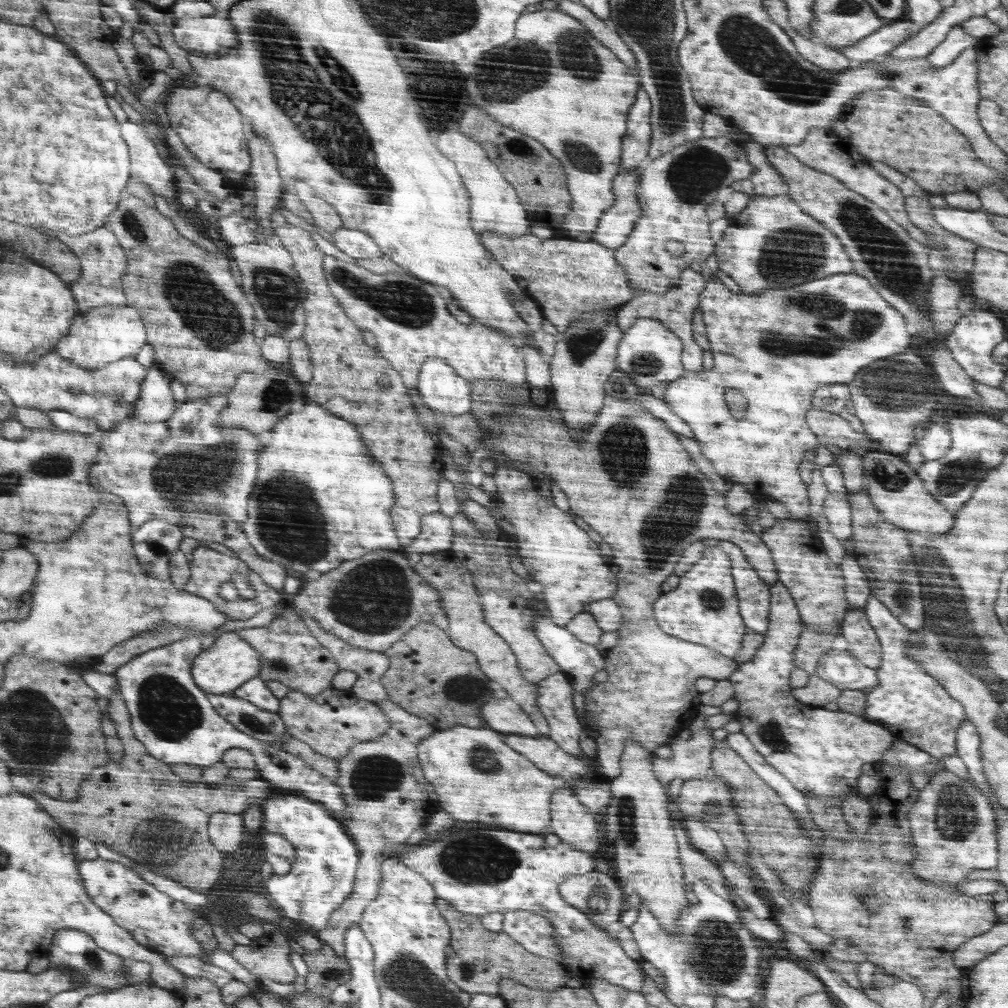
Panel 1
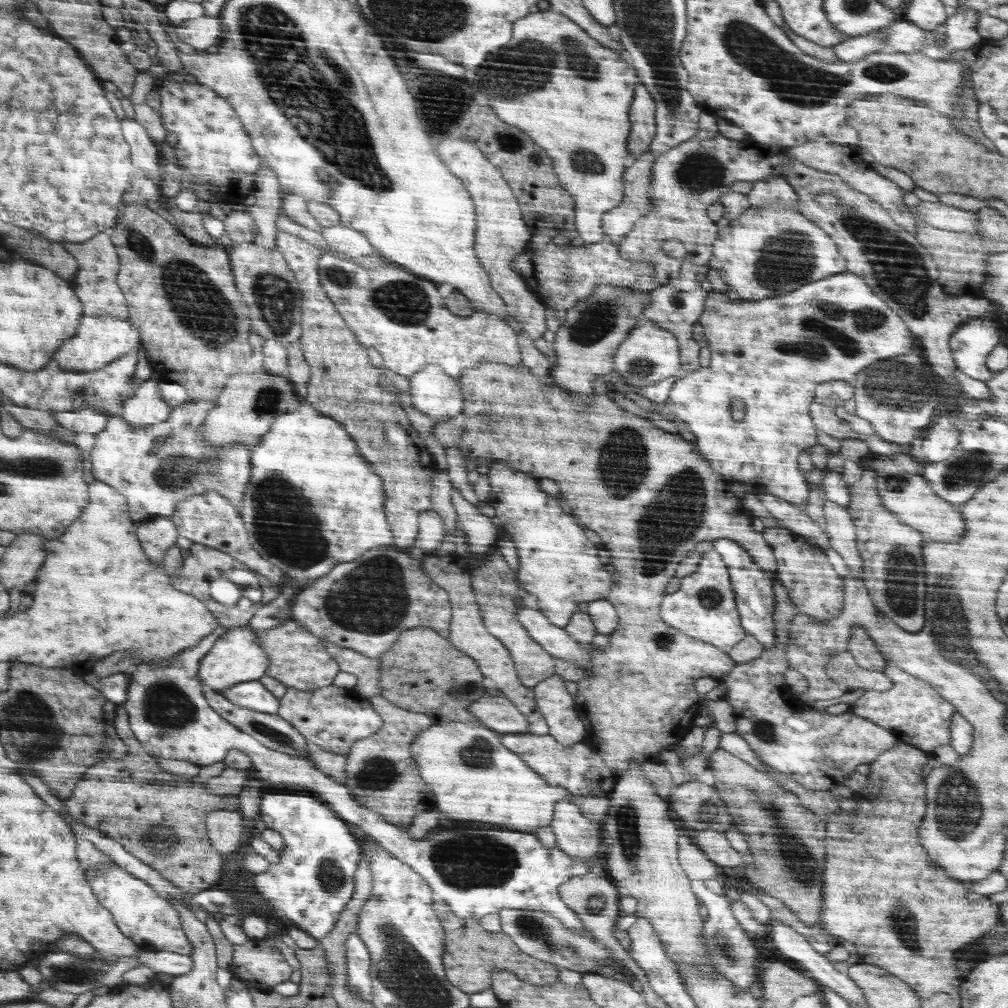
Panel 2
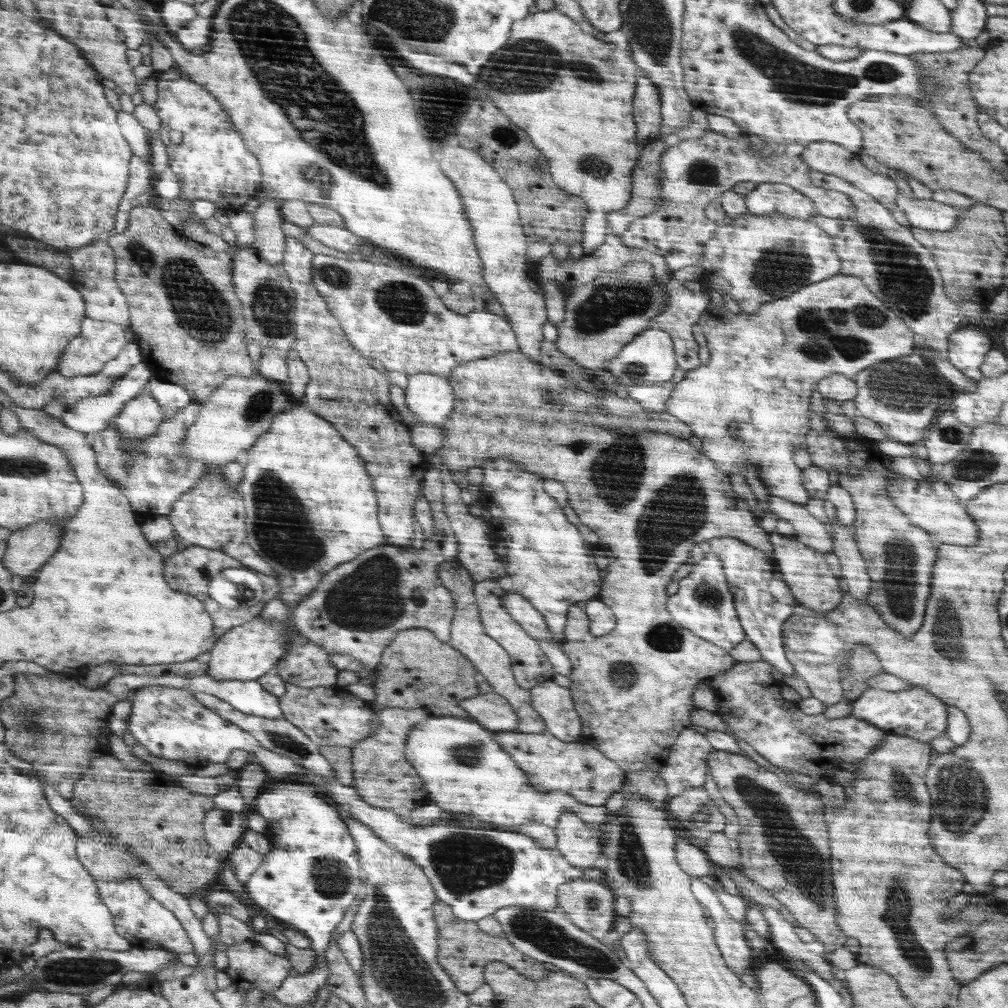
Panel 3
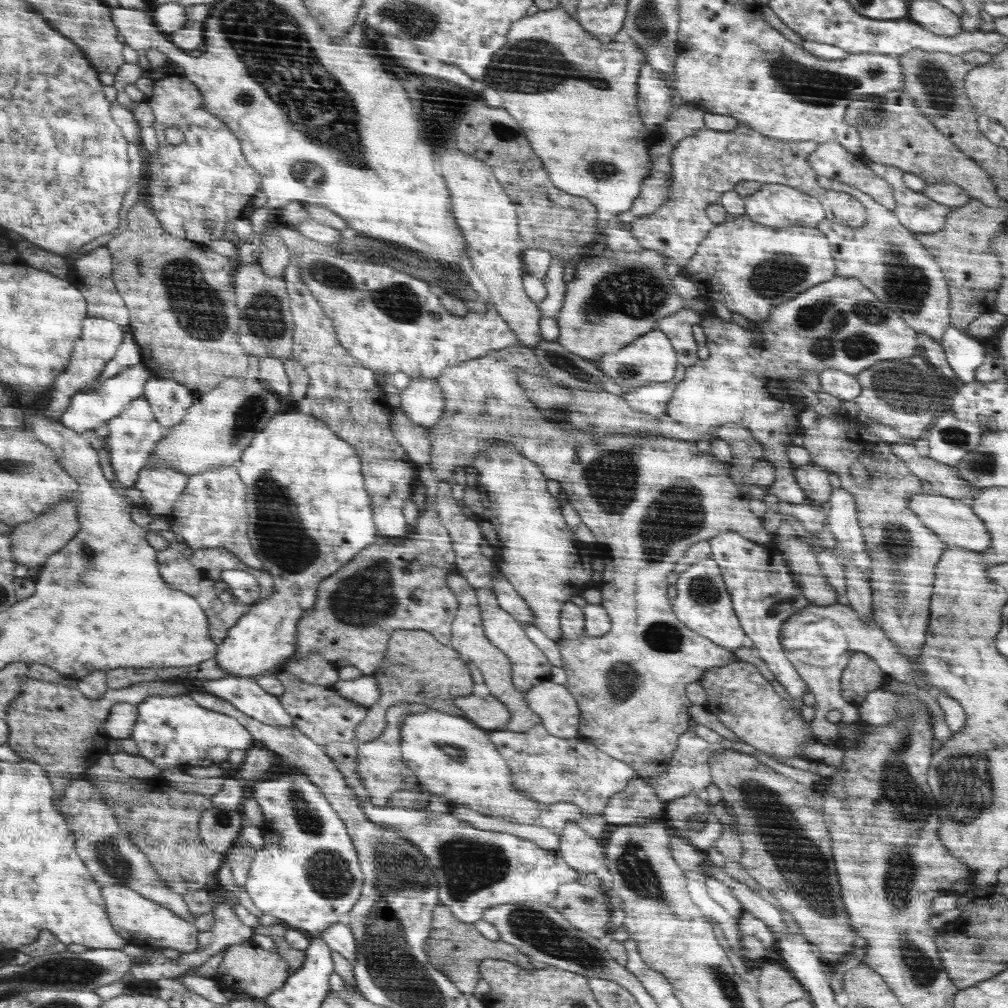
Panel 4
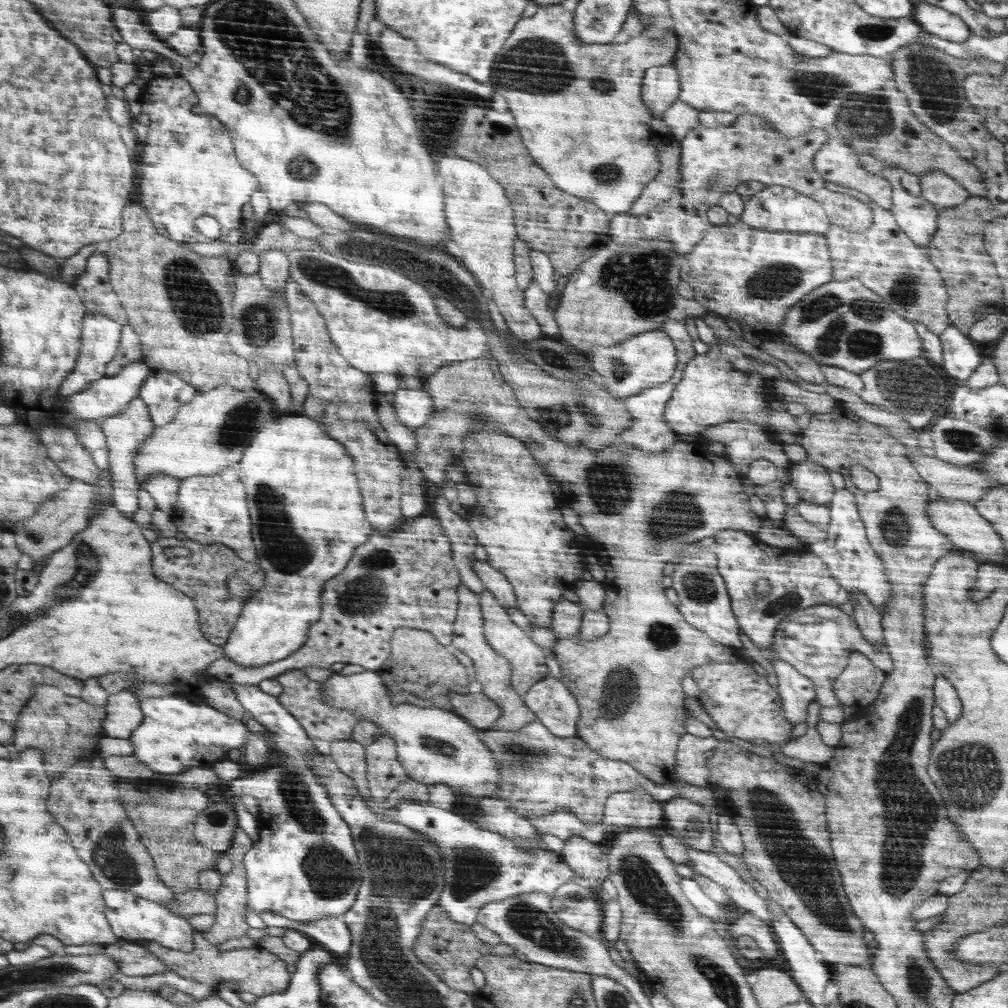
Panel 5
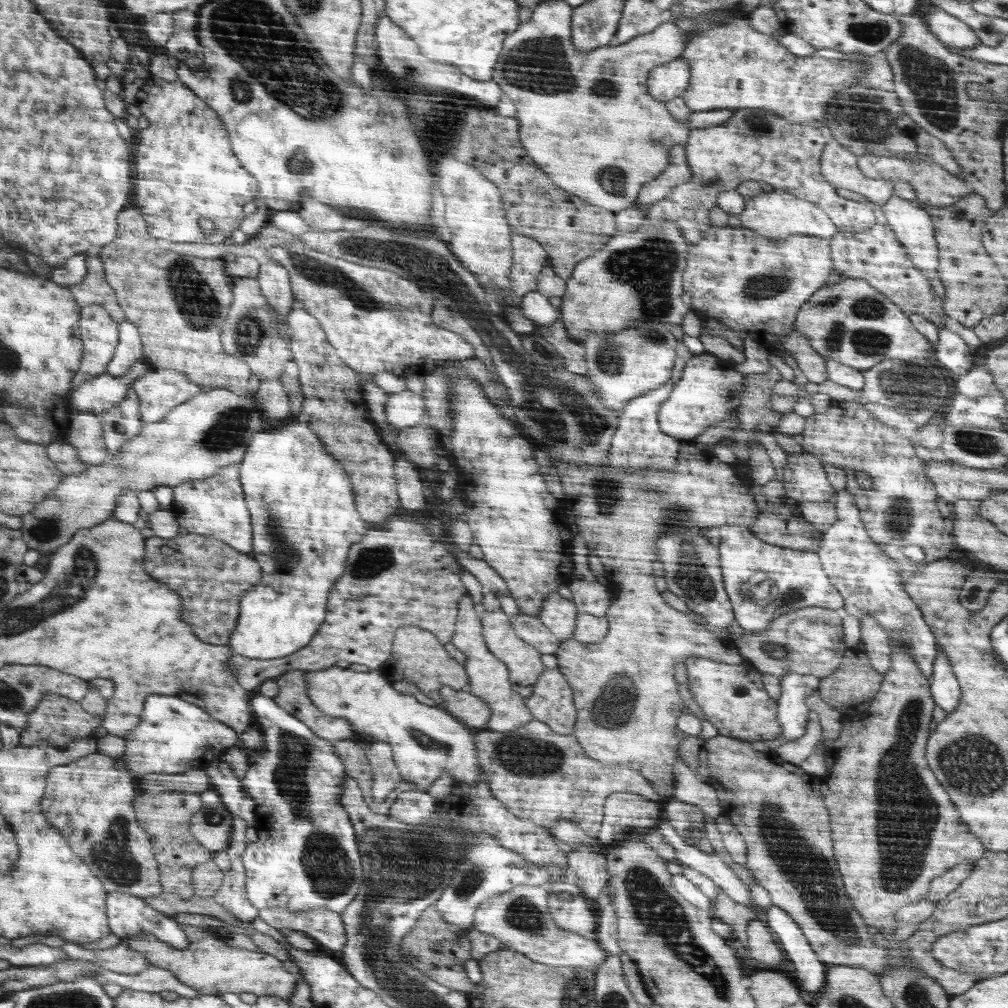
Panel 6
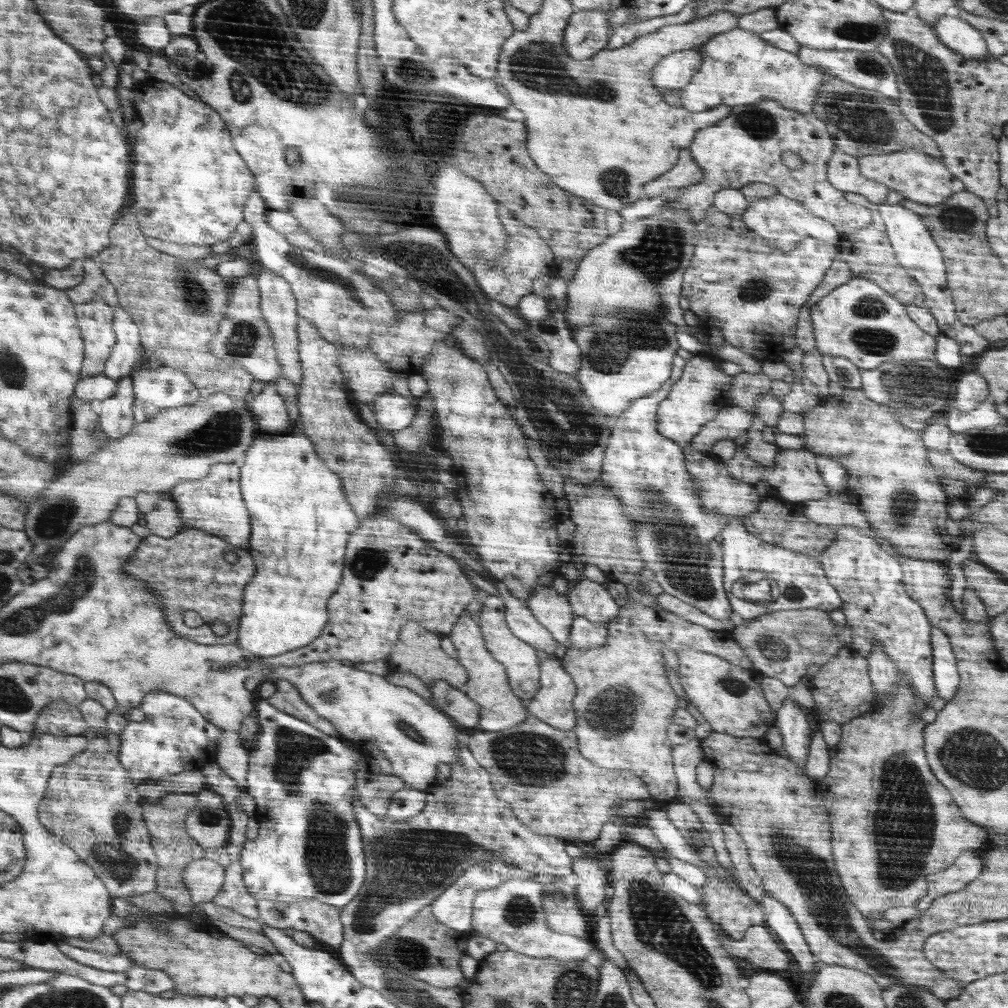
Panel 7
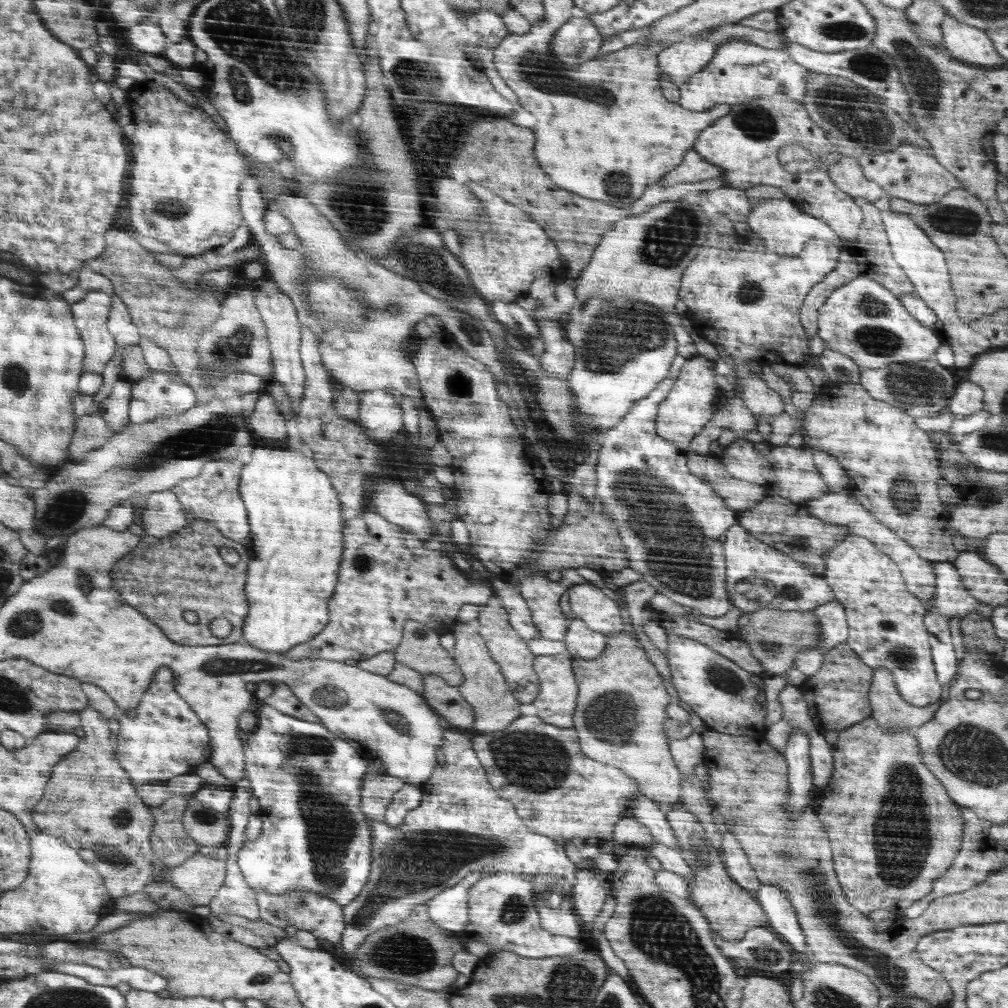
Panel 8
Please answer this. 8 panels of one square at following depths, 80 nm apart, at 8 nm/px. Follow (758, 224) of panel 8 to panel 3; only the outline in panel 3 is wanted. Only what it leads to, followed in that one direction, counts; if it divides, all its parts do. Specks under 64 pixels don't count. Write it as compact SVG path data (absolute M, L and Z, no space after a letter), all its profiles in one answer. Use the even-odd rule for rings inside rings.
M757 183L757 187L745 195L748 212L755 215L786 215L810 219L817 208L807 195L784 183Z

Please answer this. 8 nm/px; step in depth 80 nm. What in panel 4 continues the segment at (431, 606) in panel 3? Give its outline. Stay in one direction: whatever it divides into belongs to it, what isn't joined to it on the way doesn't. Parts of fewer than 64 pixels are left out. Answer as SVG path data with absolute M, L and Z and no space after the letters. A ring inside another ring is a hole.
M428 464L419 467L419 483L429 495L425 512L420 514L416 525L399 540L378 536L376 541L364 549L353 561L332 573L328 582L320 586L320 602L299 622L298 649L289 659L301 659L310 653L318 653L334 664L346 660L362 671L363 675L374 674L386 658L390 638L398 630L424 630L446 646L451 643L451 626L458 616L458 596L448 585L448 576L456 571L455 554L449 532L444 528L436 512L436 491L440 482Z

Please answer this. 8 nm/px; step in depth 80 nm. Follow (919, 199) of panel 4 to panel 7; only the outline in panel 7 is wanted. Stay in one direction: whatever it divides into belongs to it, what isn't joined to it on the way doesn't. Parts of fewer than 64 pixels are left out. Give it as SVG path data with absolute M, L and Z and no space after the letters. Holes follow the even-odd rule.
M882 203L879 205L879 210L898 261L908 270L911 278L916 279L916 282L919 282L920 287L923 288L925 302L936 319L939 332L960 342L961 357L970 362L973 360L974 354L986 350L989 340L980 335L974 327L960 322L955 313L954 294L947 282L947 267L944 268L946 264L942 262L940 247L936 244L928 226L925 225L924 218L921 217L920 213L912 212L901 203L896 205Z

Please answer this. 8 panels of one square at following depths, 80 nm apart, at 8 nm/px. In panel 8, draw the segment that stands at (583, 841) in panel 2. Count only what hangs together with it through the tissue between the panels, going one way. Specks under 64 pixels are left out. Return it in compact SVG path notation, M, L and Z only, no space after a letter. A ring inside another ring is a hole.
M588 863L578 867L575 877L577 878L573 887L575 914L584 924L592 924L602 910L606 894Z

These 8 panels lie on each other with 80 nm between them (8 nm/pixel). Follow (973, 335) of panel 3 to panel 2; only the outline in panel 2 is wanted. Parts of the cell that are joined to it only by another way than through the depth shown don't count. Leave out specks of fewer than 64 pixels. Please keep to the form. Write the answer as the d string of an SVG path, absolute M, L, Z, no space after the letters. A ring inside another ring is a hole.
M984 317L970 320L954 331L949 344L956 366L970 378L988 382L995 376L987 367L987 357L992 348L1000 342L998 330Z

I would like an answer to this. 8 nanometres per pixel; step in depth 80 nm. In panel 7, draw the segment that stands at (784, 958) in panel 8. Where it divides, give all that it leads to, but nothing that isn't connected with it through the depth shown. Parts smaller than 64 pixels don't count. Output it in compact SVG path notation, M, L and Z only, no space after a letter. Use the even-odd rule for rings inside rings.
M752 925L746 936L733 939L720 935L720 942L728 946L728 952L736 954L741 960L750 960L750 964L766 970L784 970L792 957L774 934L764 925Z

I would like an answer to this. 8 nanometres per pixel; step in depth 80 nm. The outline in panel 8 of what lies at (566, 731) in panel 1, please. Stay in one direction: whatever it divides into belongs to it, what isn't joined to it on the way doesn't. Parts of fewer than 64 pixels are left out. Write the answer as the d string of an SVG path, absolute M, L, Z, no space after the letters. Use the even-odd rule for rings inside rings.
M535 656L534 667L540 679L540 694L532 701L538 710L537 716L554 726L570 728L574 725L574 714L577 708L579 688L576 688L575 674L566 666L546 666L547 656Z

